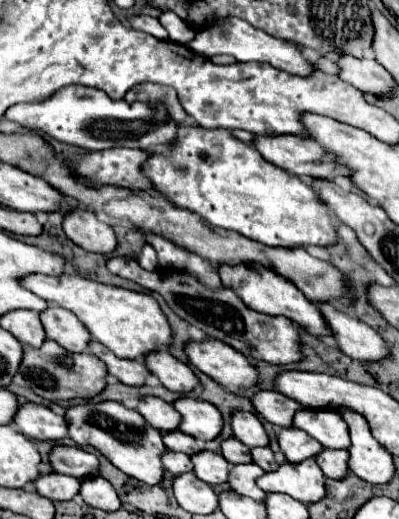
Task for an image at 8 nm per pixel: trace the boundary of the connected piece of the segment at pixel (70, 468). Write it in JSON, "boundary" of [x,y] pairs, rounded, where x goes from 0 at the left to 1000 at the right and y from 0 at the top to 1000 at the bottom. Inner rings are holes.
{"boundary":[[[140,855],[140,859],[130,859],[120,886],[125,886],[130,906],[145,909],[145,913],[170,913],[170,917],[185,917],[185,921],[201,921],[201,925],[246,913],[241,879],[211,871],[195,859]]]}

